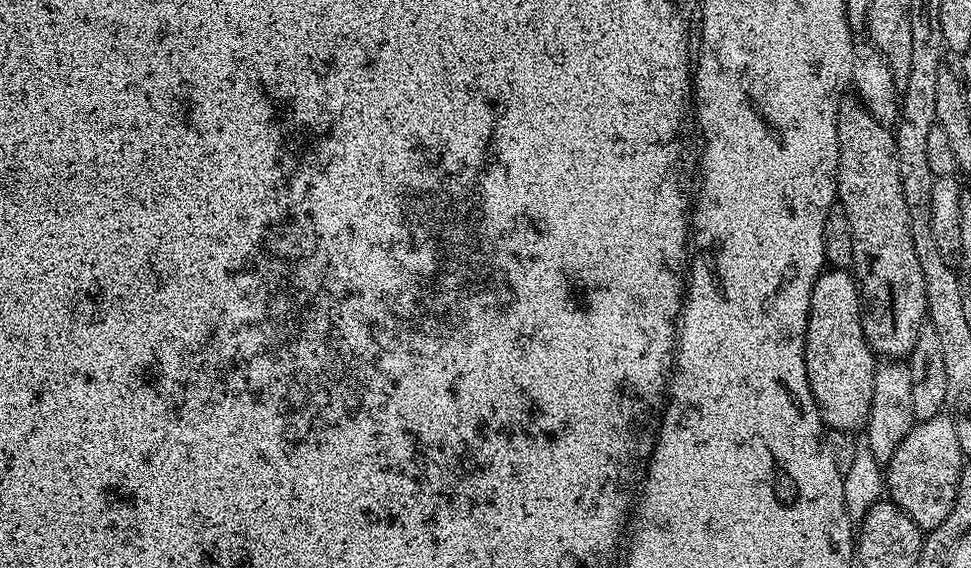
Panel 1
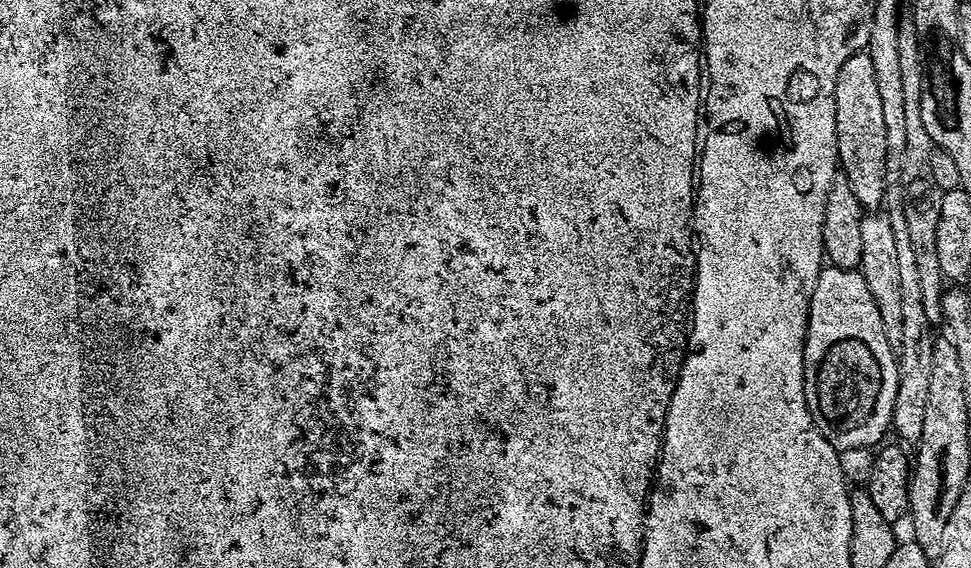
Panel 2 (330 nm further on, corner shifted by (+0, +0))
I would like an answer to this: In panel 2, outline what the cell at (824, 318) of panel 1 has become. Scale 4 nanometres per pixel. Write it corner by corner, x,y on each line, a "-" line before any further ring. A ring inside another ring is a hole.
821,268
808,307
804,393
822,438
837,450
879,445
892,426
899,369
897,353
882,326
882,314
878,314
866,278
855,268

